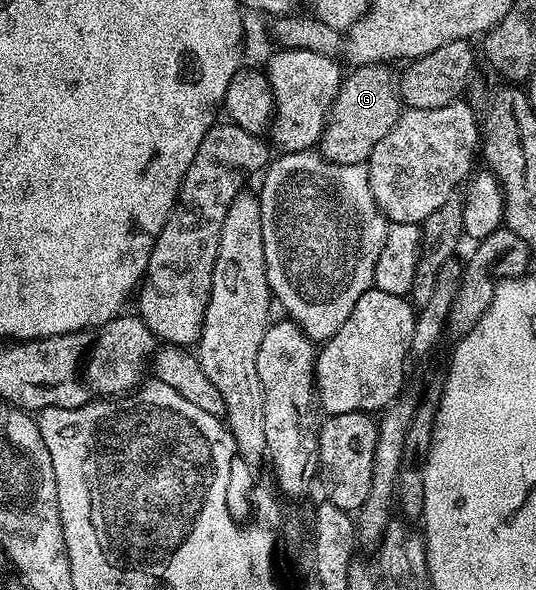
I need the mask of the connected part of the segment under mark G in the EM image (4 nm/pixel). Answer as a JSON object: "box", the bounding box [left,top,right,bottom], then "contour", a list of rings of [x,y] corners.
{"box":[319,63,403,165],"contour":[[[362,63],[341,80],[341,88],[329,110],[329,120],[321,130],[319,153],[327,161],[339,165],[365,163],[401,116],[403,102],[398,94],[398,72],[383,63]]]}

